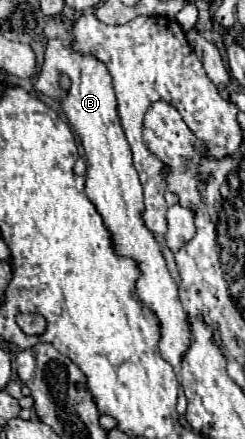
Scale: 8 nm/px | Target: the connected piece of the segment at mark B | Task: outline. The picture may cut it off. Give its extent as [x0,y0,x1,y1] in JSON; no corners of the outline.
[35,16,191,368]

